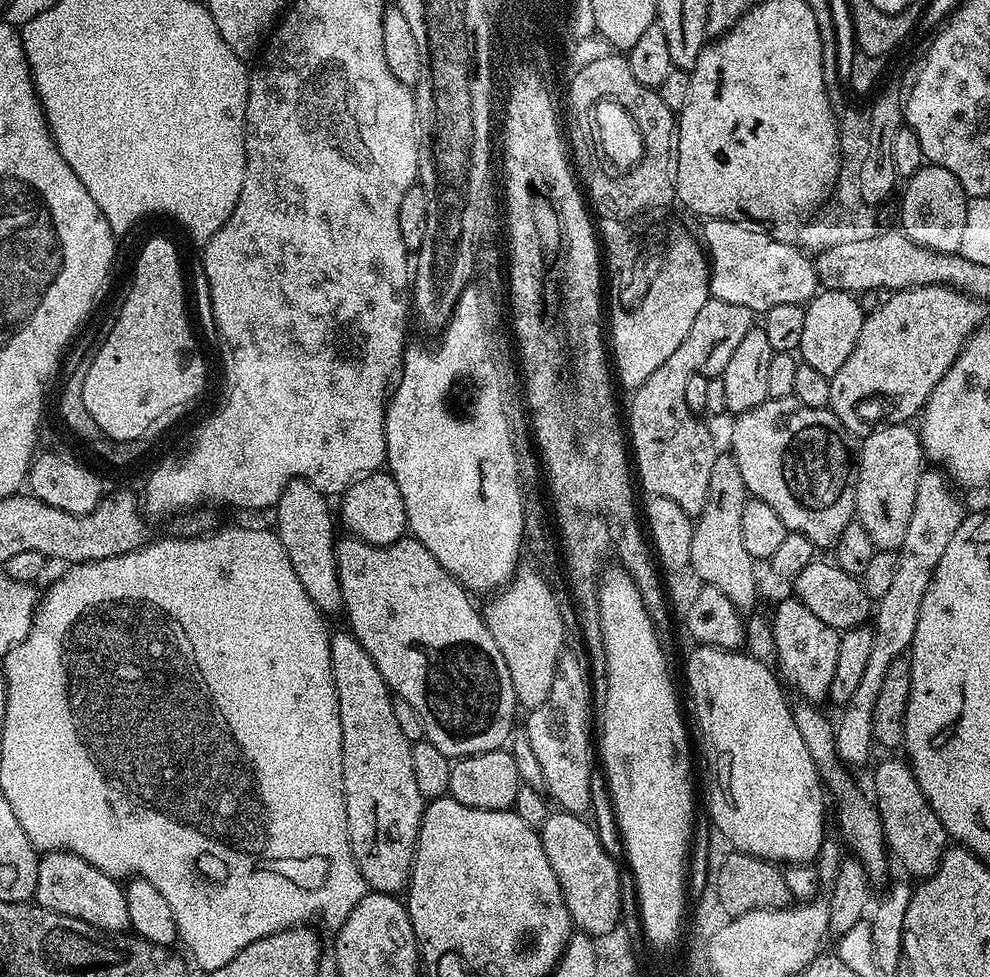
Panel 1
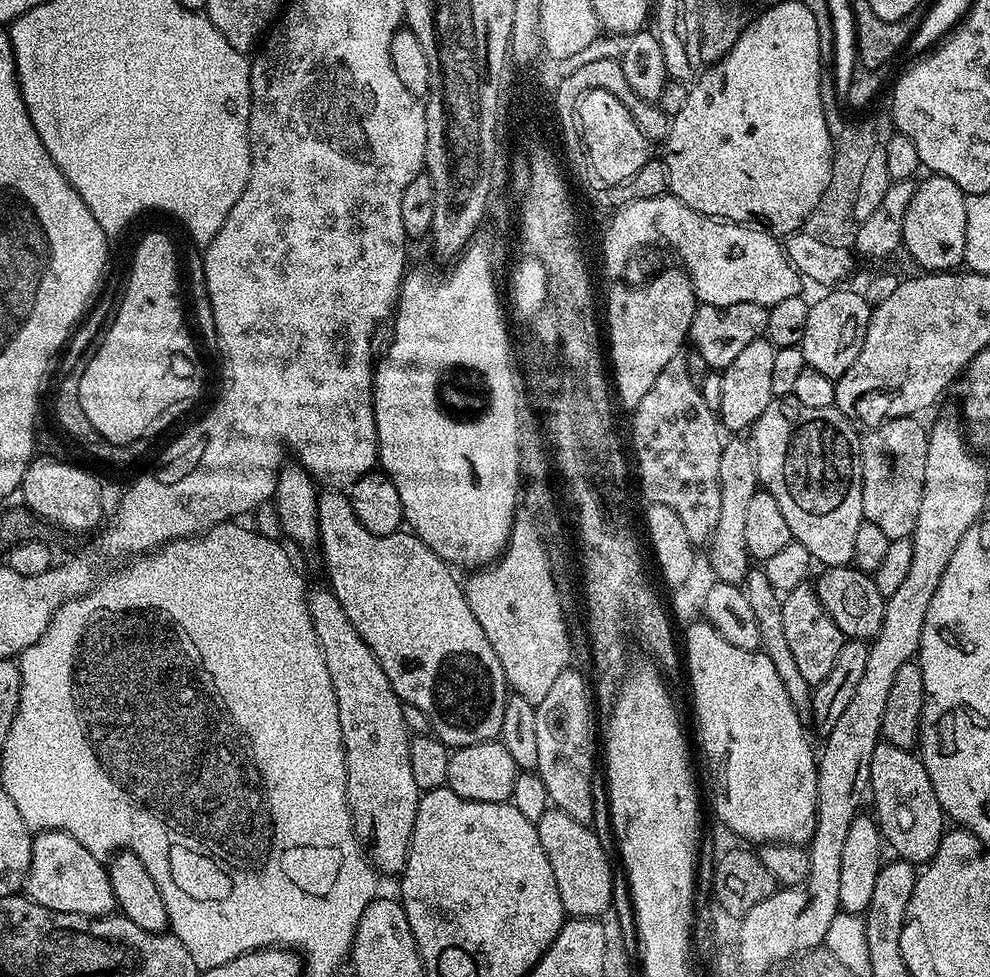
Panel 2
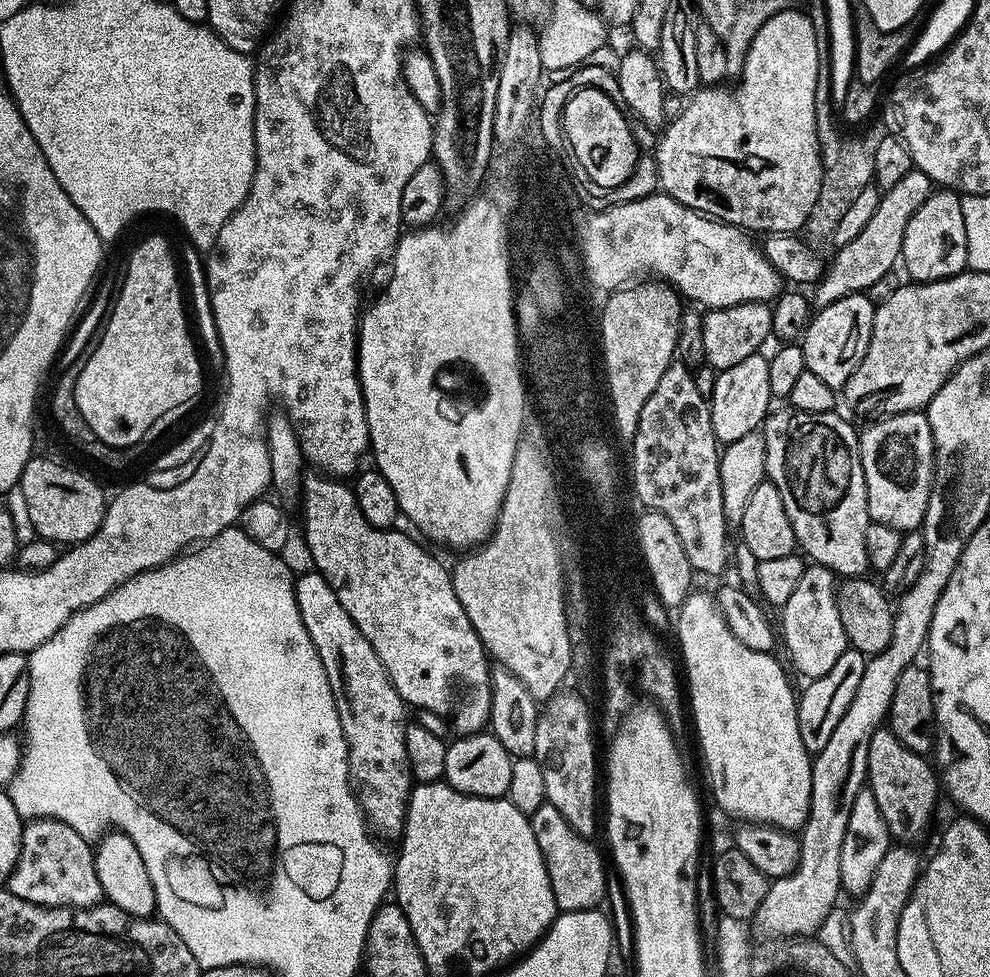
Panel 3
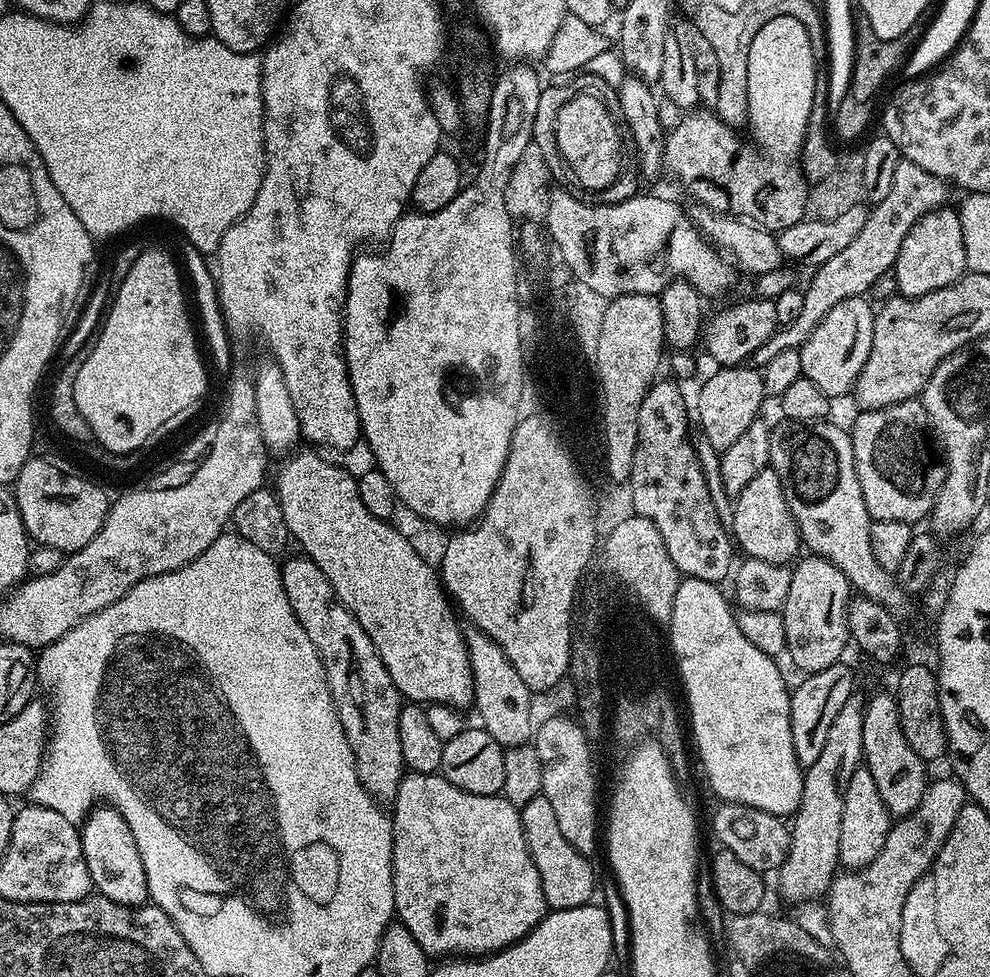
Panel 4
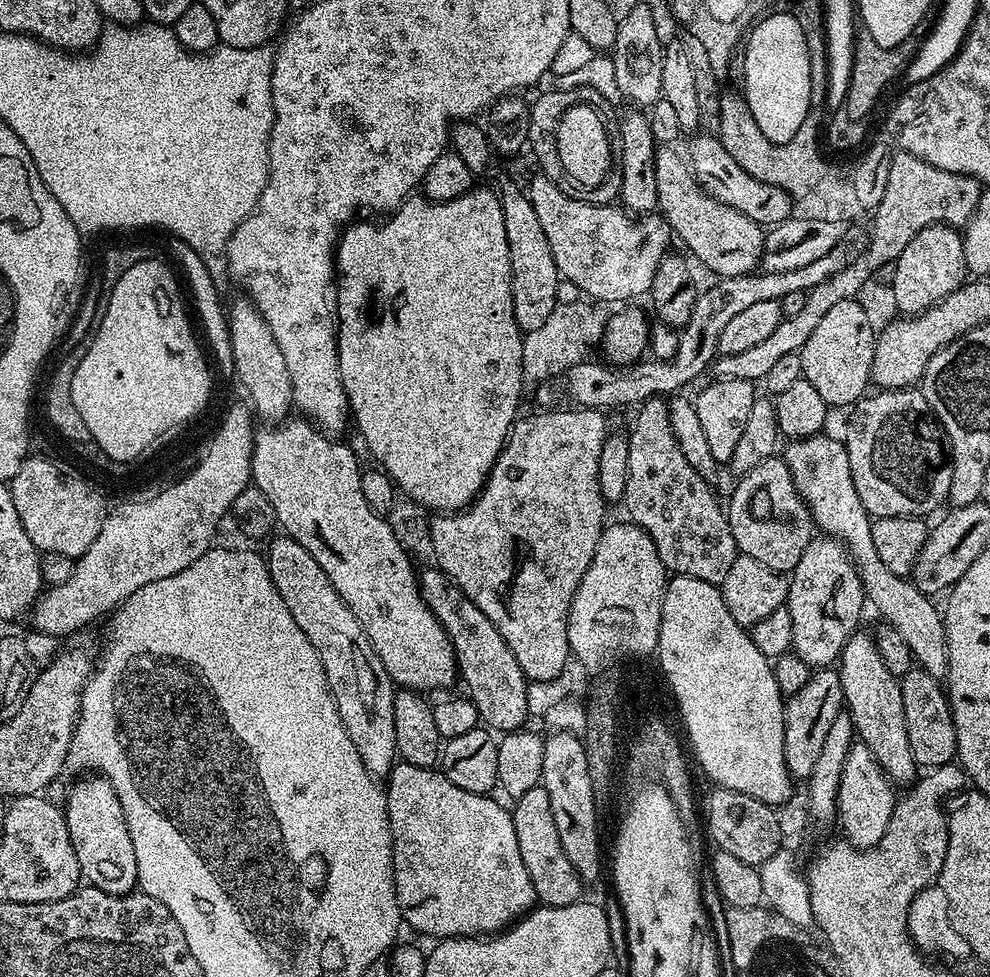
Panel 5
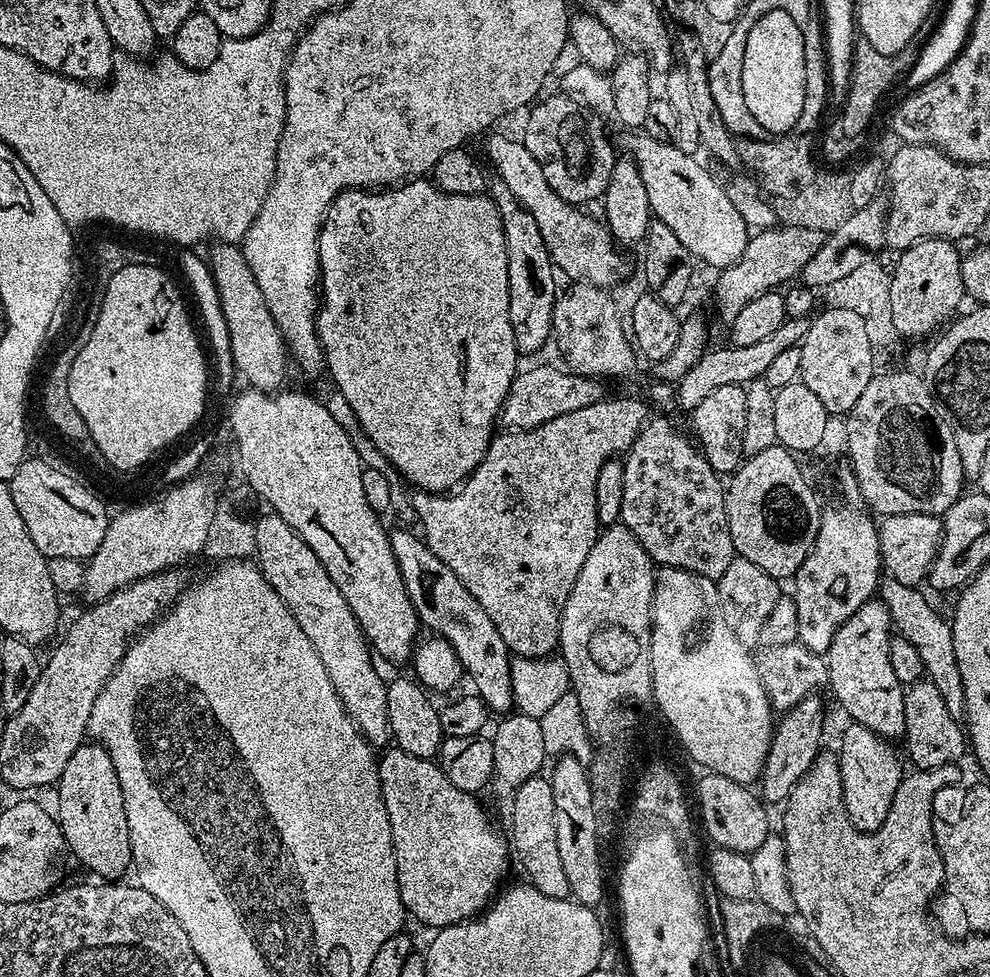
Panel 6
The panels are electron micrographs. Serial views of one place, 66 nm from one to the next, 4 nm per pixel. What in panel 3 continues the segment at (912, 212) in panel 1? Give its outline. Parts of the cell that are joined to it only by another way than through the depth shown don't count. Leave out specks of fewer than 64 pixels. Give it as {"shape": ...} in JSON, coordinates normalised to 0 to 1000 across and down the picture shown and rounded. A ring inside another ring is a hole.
{"shape":[[[943,194],[923,215],[923,223],[915,227],[915,240],[909,257],[912,277],[916,286],[927,291],[938,291],[952,285],[966,282],[978,274],[976,227],[972,223],[970,201],[961,194]]]}

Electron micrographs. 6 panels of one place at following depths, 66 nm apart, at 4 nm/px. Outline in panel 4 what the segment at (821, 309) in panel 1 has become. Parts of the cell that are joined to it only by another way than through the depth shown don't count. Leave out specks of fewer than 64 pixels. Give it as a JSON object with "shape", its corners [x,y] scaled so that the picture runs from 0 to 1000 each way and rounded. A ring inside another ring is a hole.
{"shape":[[[873,303],[855,305],[822,334],[822,342],[814,346],[814,350],[806,357],[810,366],[811,388],[822,391],[830,403],[838,407],[853,405],[862,400],[867,383],[871,383],[871,375],[875,375],[875,366],[879,366],[879,350],[883,346],[883,315]]]}

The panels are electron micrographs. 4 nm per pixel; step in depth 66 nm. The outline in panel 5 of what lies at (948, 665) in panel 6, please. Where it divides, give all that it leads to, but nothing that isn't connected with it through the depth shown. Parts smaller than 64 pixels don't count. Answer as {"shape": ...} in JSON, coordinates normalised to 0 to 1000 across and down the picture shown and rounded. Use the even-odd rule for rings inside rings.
{"shape":[[[836,445],[802,450],[795,455],[797,459],[793,463],[791,460],[790,469],[802,489],[802,497],[820,527],[821,537],[856,561],[861,576],[869,586],[876,617],[889,625],[888,634],[900,639],[907,649],[911,649],[928,683],[943,690],[945,696],[953,697],[958,691],[958,662],[951,623],[945,623],[941,619],[942,611],[924,602],[920,593],[903,588],[903,583],[898,583],[891,571],[887,571],[887,563],[883,563],[882,529],[871,518],[871,510],[867,510],[857,462],[845,447],[843,450]]]}

